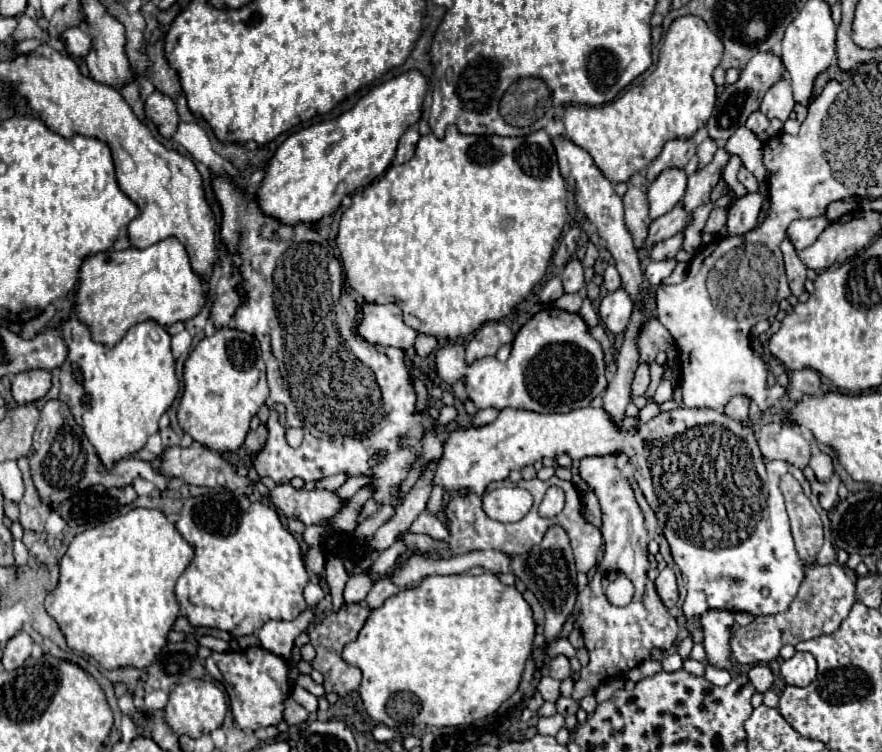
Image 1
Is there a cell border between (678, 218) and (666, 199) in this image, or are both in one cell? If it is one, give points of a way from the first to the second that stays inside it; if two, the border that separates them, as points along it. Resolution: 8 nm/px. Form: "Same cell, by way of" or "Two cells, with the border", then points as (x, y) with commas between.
Two cells, with the border (653, 221), (660, 218), (660, 216), (664, 216), (664, 214), (667, 214), (668, 212), (670, 212), (670, 210), (673, 210), (682, 201)

